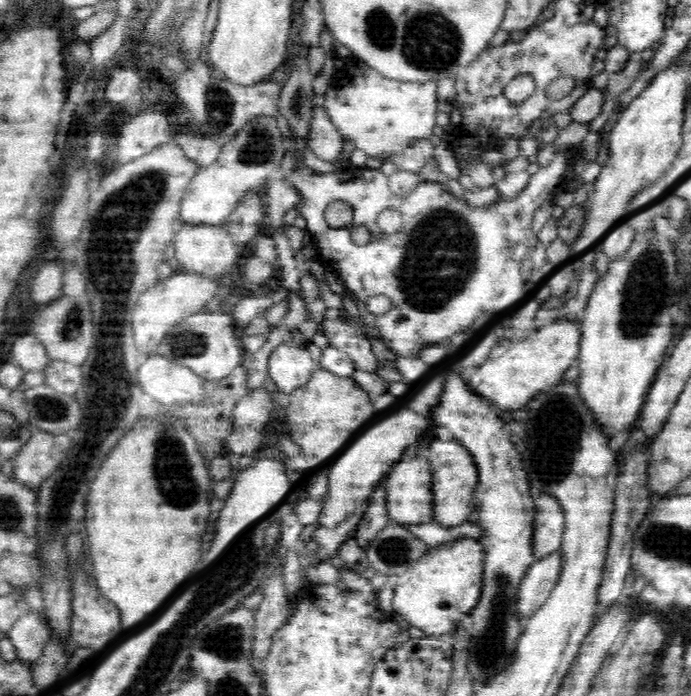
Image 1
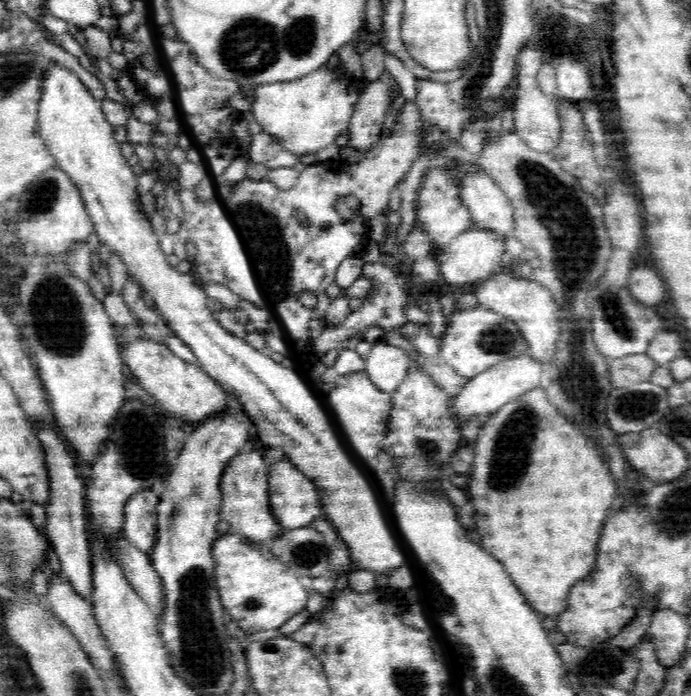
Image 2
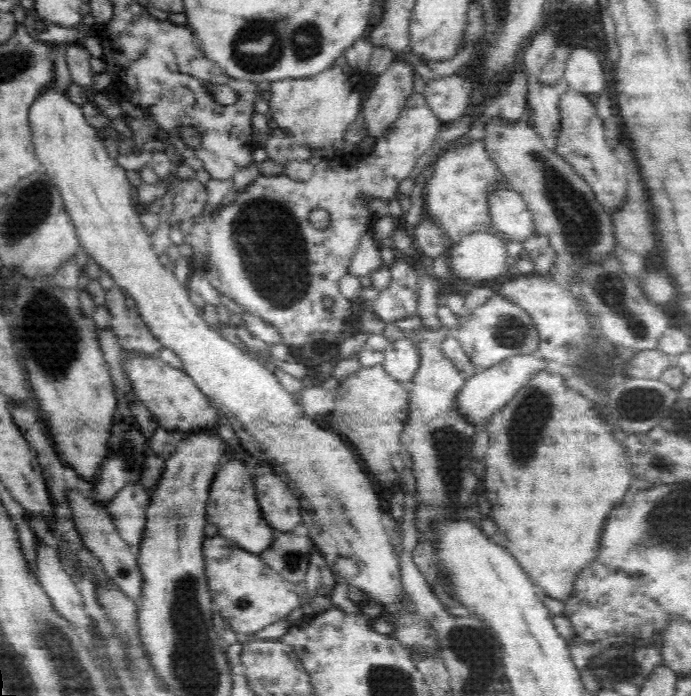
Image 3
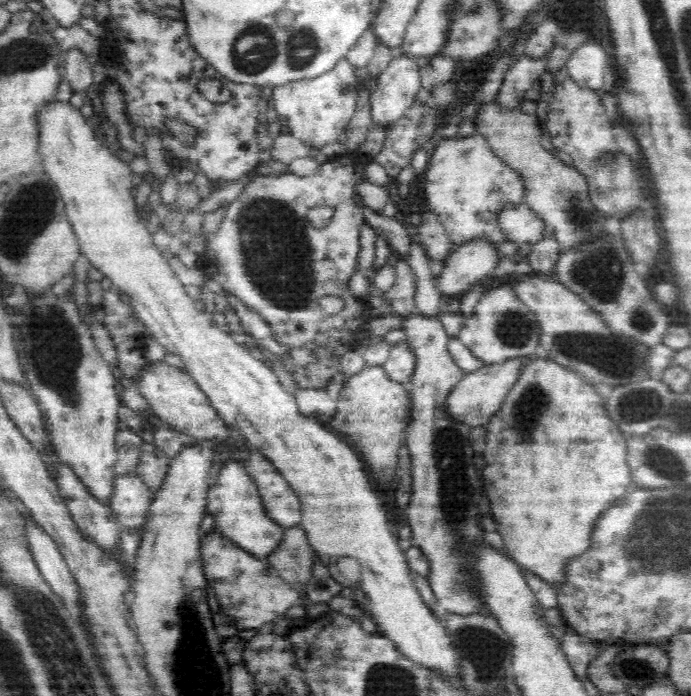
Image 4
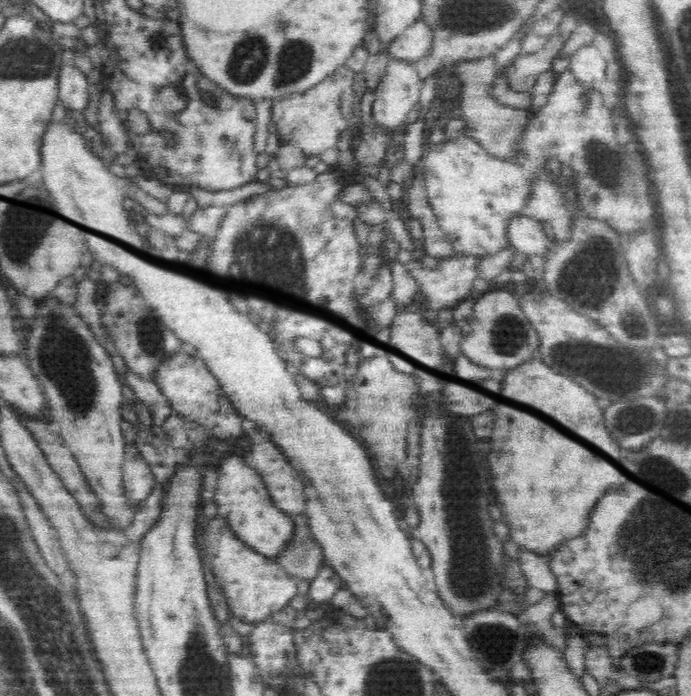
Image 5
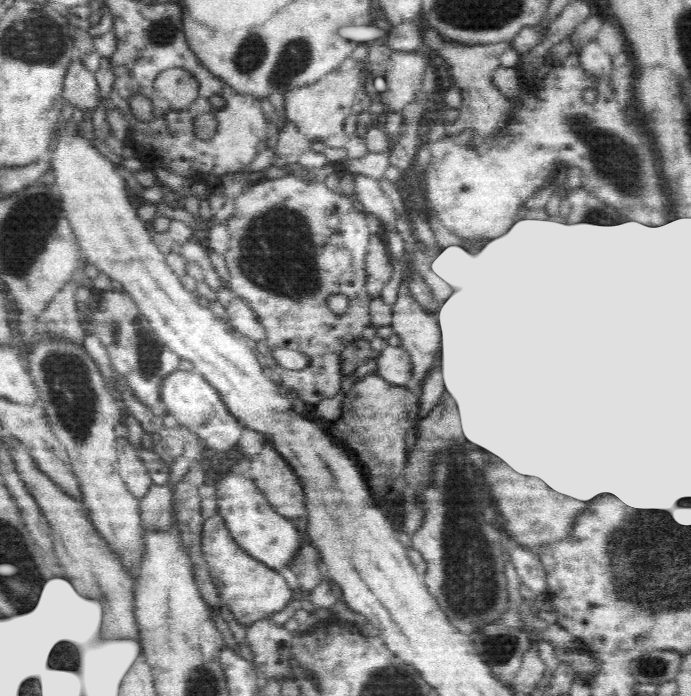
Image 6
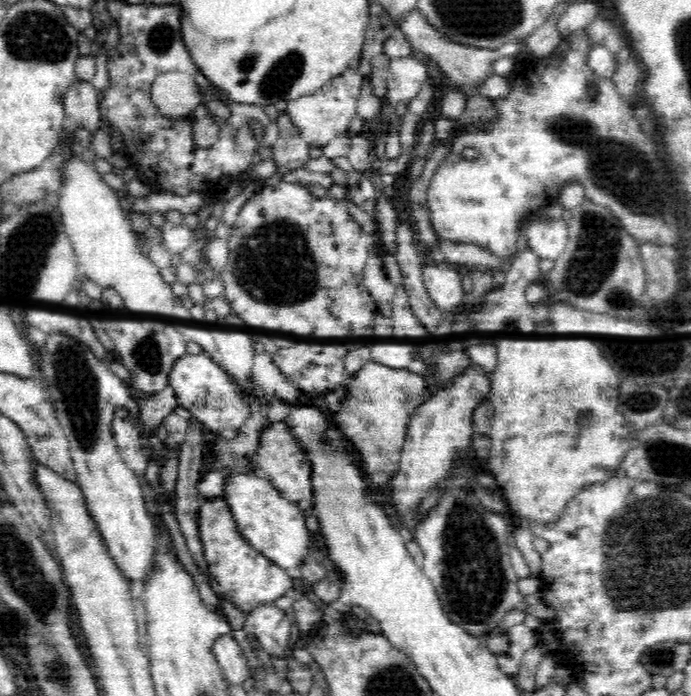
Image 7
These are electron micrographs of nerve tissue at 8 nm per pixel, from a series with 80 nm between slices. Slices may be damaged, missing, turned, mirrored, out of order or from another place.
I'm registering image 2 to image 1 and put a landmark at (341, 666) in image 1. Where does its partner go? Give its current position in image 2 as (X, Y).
(360, 667)

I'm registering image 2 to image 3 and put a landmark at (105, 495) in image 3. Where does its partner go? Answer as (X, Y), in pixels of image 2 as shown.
(115, 491)

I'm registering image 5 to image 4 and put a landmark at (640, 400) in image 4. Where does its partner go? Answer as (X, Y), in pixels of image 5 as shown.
(634, 412)

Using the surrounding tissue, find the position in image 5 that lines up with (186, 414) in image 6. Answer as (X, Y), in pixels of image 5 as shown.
(191, 402)

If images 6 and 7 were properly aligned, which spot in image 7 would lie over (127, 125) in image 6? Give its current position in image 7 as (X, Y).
(126, 135)

